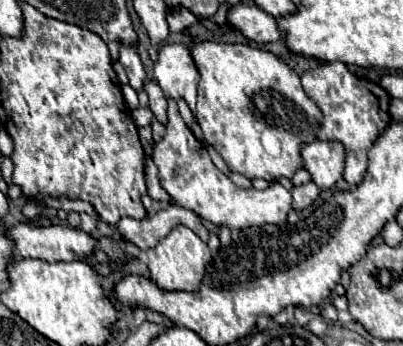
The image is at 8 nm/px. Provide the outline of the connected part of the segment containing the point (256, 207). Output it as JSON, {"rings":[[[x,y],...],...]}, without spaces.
{"rings":[[[168,102],[166,134],[160,142],[156,142],[152,160],[158,166],[160,184],[172,198],[172,204],[194,212],[206,222],[226,226],[230,230],[244,230],[264,224],[286,224],[286,214],[292,208],[290,192],[280,184],[272,184],[266,190],[256,188],[244,190],[234,186],[232,180],[214,166],[204,144],[198,142],[192,130],[184,124],[176,102]]]}

